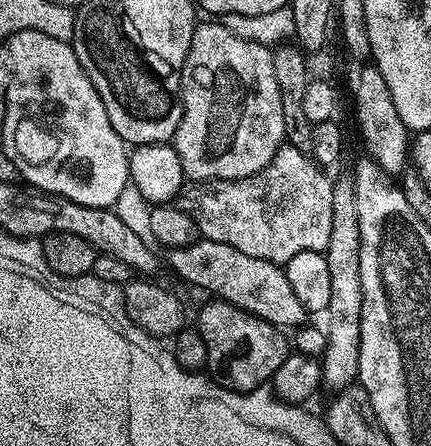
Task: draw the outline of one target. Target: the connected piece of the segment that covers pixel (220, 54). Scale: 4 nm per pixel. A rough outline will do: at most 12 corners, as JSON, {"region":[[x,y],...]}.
{"region":[[193,28],[172,145],[189,180],[285,142],[273,50]]}

